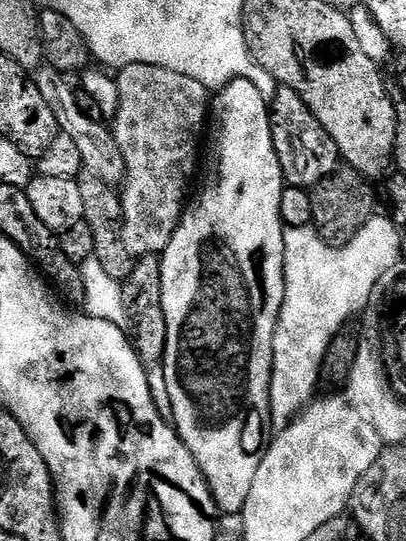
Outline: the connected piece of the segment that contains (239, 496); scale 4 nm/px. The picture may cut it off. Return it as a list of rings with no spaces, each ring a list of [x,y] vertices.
[[[254,78],[233,79],[218,92],[213,99],[213,119],[219,122],[219,164],[216,165],[216,175],[207,175],[203,179],[203,188],[195,200],[184,206],[183,214],[171,233],[171,239],[161,252],[163,260],[159,263],[159,279],[157,275],[158,306],[161,308],[161,318],[165,327],[165,345],[163,346],[163,362],[161,375],[173,375],[183,395],[189,399],[195,425],[183,425],[178,431],[179,439],[189,449],[189,453],[197,461],[203,478],[211,488],[211,496],[215,498],[216,508],[221,512],[233,511],[239,513],[243,502],[247,499],[249,489],[253,485],[255,470],[259,464],[259,455],[265,447],[263,439],[263,421],[265,425],[265,404],[268,402],[268,384],[271,382],[271,335],[274,333],[278,320],[278,311],[283,304],[283,232],[284,224],[279,217],[279,202],[283,196],[285,180],[283,178],[284,164],[281,162],[277,144],[271,139],[271,121],[269,118],[269,103],[259,92]]]

